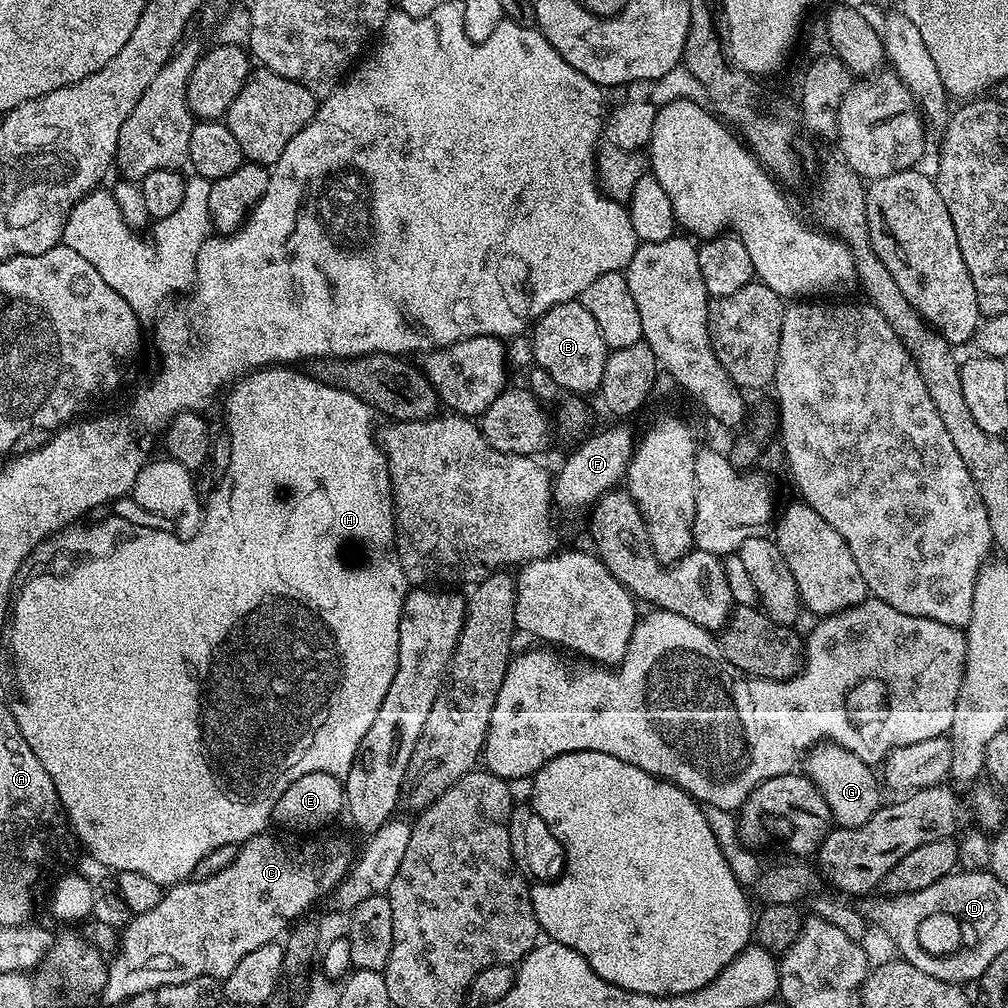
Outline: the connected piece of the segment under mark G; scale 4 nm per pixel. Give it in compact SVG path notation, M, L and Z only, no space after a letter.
M825 742L808 749L802 764L803 771L822 790L822 798L826 798L826 806L830 806L833 821L842 828L857 828L870 818L882 806L880 800L881 781L874 773L873 765L862 762L858 754L846 750L841 744Z

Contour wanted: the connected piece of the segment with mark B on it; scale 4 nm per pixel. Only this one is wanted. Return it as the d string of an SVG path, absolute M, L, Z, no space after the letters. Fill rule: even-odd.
M579 299L554 306L532 325L531 336L535 367L546 370L561 390L565 393L595 393L599 389L610 350L602 338L602 330L598 330L598 322L594 322L594 317L586 311L586 306L580 304Z

